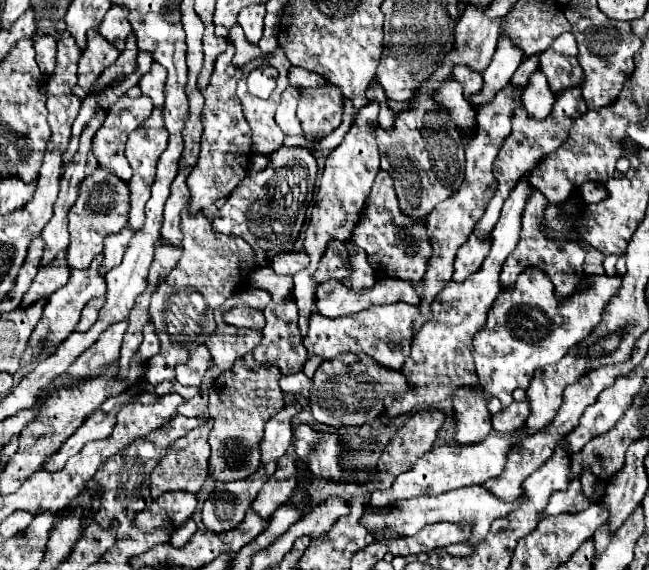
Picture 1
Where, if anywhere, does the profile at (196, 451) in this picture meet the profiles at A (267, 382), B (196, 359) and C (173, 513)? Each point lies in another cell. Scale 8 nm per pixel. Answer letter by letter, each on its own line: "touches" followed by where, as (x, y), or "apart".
A: touches (209, 444)
B: apart
C: touches (174, 490)

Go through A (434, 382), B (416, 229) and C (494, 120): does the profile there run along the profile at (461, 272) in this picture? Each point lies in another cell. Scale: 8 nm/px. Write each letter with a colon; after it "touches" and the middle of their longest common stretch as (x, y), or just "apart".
A: touches (480, 265)
B: apart
C: touches (457, 252)

